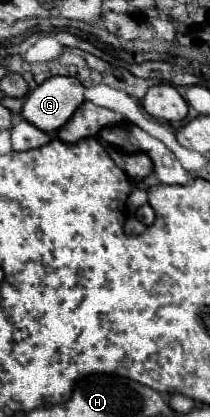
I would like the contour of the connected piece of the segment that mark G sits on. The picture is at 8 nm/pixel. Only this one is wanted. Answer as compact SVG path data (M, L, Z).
M51 76L39 84L25 100L23 118L43 132L63 128L85 102L85 86L73 76Z

